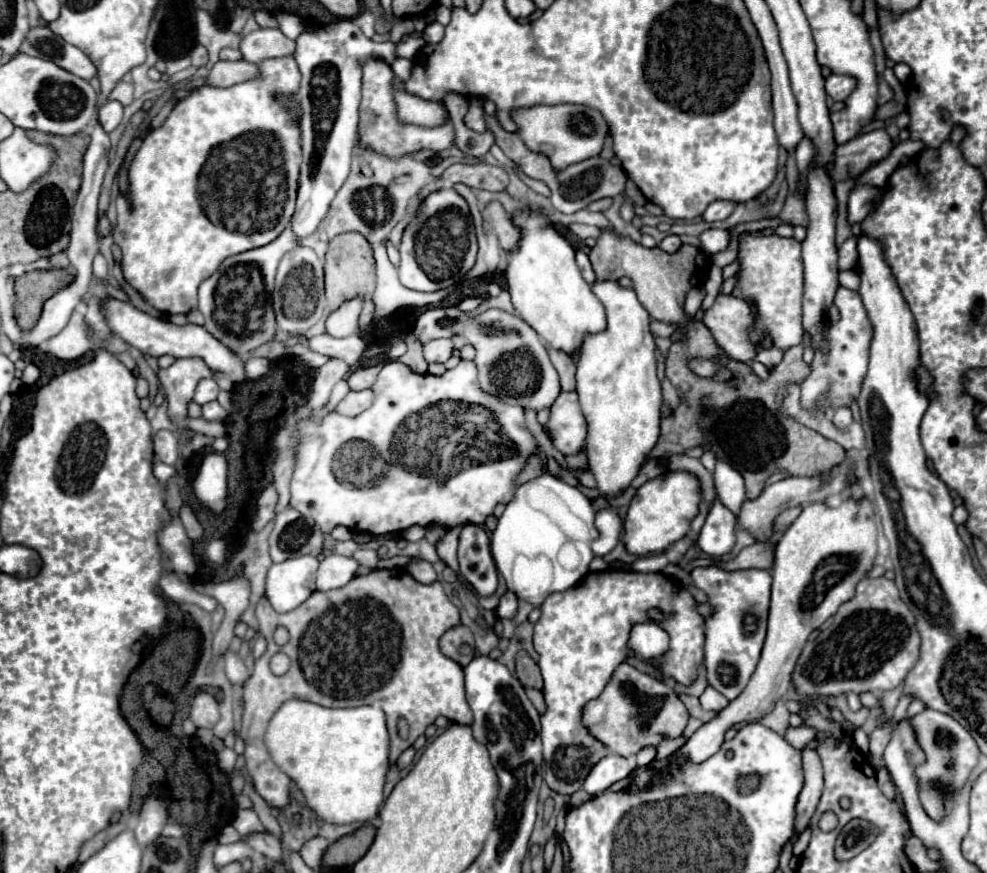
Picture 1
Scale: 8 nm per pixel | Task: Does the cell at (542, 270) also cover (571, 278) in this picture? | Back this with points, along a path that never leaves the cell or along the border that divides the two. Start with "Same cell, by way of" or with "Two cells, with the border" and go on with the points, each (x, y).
Same cell, by way of (564, 275)

